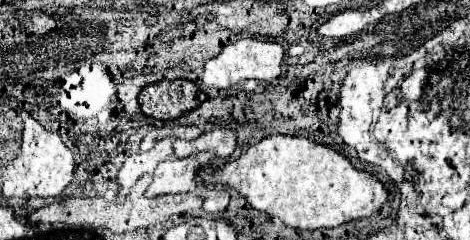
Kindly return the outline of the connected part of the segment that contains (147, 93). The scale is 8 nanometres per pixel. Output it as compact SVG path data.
M157 81L139 93L139 107L147 117L171 121L193 111L193 81Z

